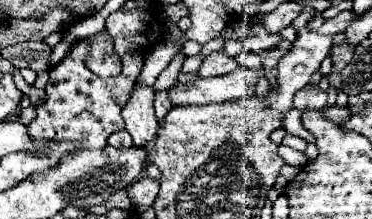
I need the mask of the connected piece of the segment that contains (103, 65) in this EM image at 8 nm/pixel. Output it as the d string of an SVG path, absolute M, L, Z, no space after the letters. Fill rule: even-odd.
M106 31L90 37L92 43L92 53L88 57L88 67L100 75L100 77L110 77L110 75L120 75L120 59L114 55L114 47Z

